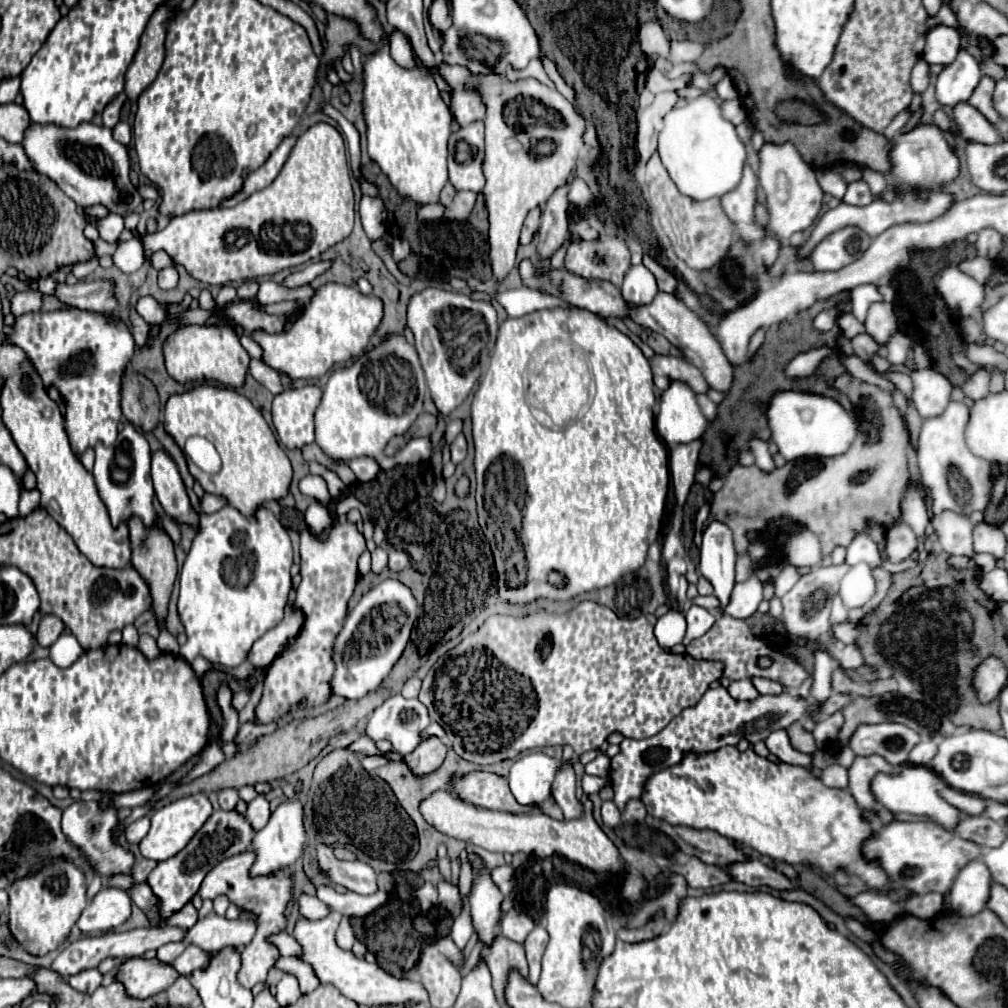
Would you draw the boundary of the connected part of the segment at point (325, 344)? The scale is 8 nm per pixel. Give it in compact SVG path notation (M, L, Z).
M326 283L316 289L316 295L304 305L302 317L290 331L280 335L254 331L252 339L264 349L264 363L272 369L288 373L292 379L320 379L336 363L346 363L365 352L382 315L384 307L378 297L362 295L356 287Z

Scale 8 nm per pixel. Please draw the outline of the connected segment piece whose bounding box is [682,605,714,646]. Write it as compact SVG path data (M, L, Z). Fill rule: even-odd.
M692 605L688 611L686 611L686 621L688 621L688 631L682 641L687 646L692 639L698 639L702 637L714 623L714 617L704 609L704 607L698 607L698 605Z

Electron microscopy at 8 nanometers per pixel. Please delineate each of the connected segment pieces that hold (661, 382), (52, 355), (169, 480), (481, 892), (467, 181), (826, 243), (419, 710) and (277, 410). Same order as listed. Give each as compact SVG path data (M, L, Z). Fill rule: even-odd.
M654 353L650 365L652 365L652 373L654 373L654 385L660 391L664 391L670 381L682 381L694 393L706 393L706 389L708 389L704 375L682 357L670 357L670 355Z
M72 307L66 311L36 311L20 315L16 317L12 329L14 333L6 337L6 343L26 351L26 359L30 359L38 375L42 375L44 387L56 387L64 399L64 429L68 433L74 455L80 457L88 447L96 447L98 443L112 445L118 435L118 423L122 419L120 383L134 355L134 339L126 323L122 323L114 313L96 313Z
M164 451L152 453L152 481L166 515L170 515L178 525L188 525L198 531L200 515L188 499L176 463Z
M476 853L466 855L470 867L474 869L472 889L470 889L470 915L472 927L482 941L482 947L490 947L492 941L500 935L500 905L504 901L502 891L490 877L490 869L486 869L484 861Z
M474 121L460 127L448 141L448 171L456 191L470 189L480 193L484 187L484 123Z
M842 227L830 233L818 247L814 247L810 259L818 271L836 271L856 261L870 245L870 237L858 227Z
M396 693L368 717L366 735L374 741L388 739L394 751L408 755L420 745L422 731L430 721L432 719L428 719L428 709L424 703Z
M318 385L284 389L272 399L272 417L280 441L288 449L300 449L314 441L314 411L322 391Z

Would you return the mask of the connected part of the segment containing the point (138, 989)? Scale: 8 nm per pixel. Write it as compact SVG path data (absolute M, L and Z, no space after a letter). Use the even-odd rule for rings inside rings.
M130 957L118 965L116 981L126 987L126 995L132 999L148 999L150 995L166 991L180 973L158 957Z

